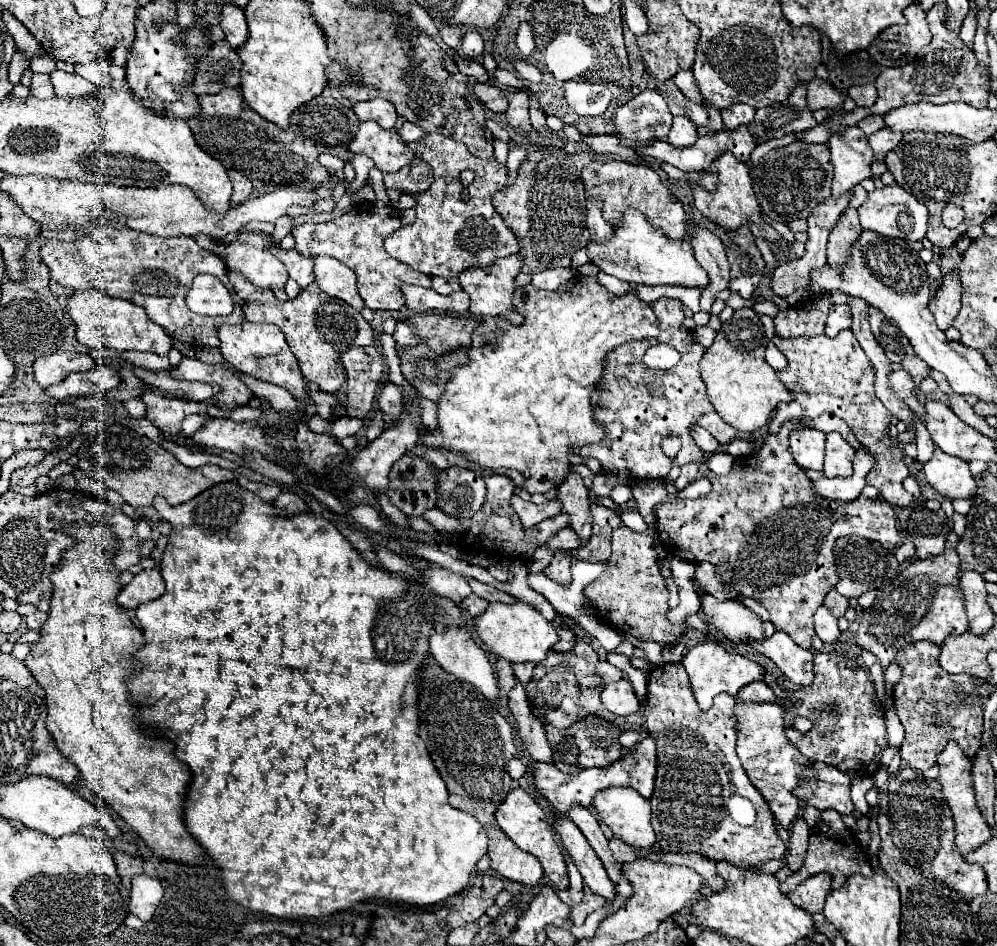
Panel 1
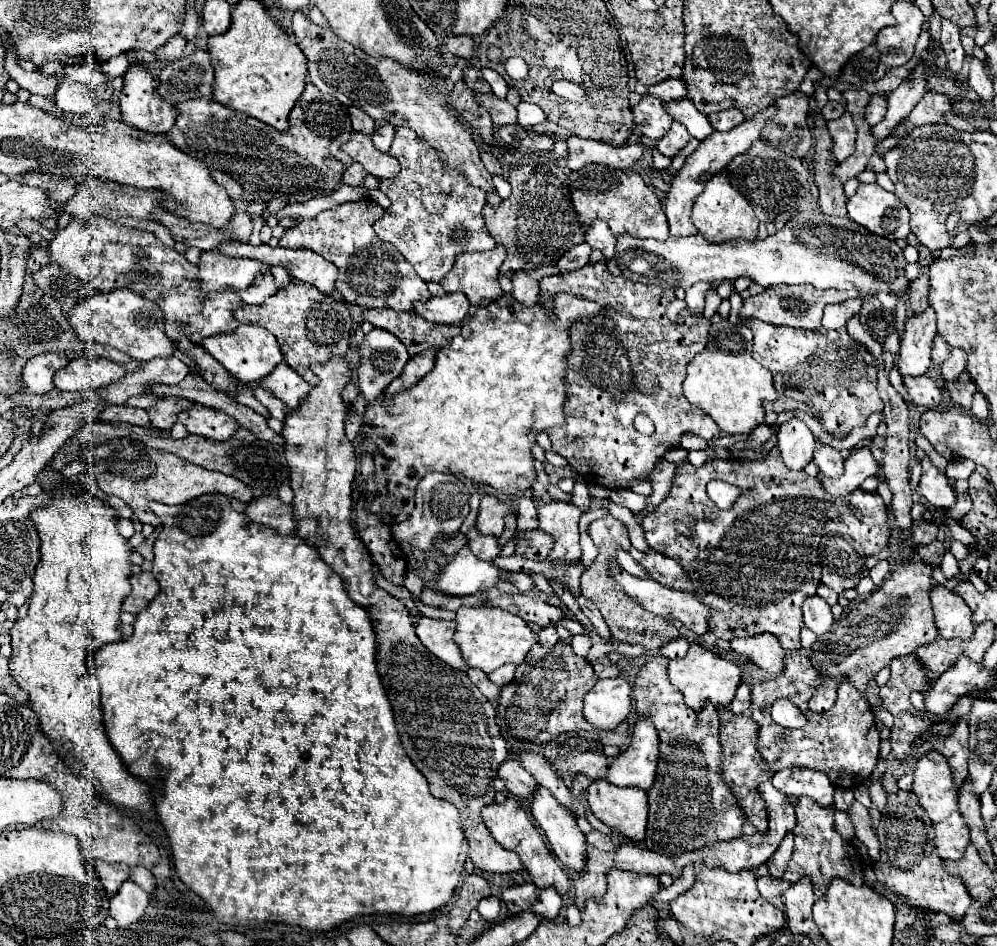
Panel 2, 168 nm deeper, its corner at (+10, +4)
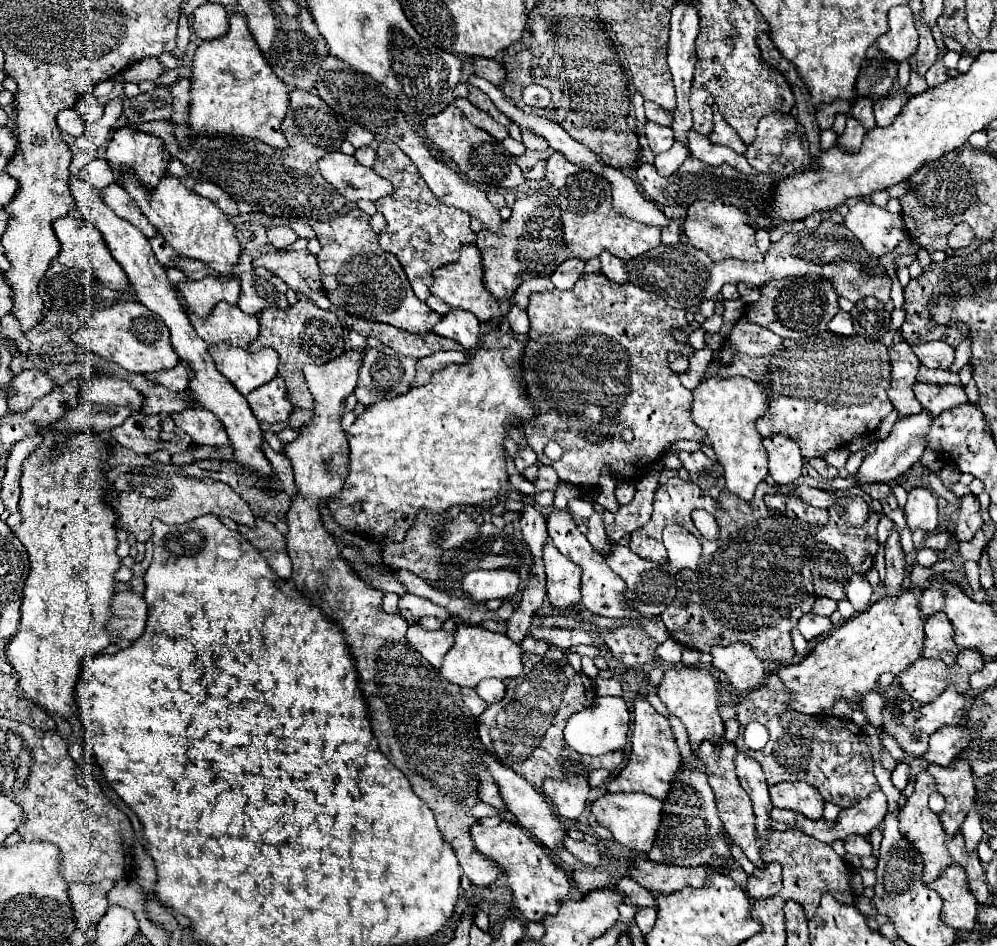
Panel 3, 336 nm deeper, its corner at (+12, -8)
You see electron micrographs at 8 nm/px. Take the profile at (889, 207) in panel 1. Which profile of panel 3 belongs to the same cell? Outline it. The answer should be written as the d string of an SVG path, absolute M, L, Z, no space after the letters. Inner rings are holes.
M862 199L850 207L844 217L844 225L854 233L868 253L886 255L896 249L896 245L906 237L906 225L900 215L886 211L874 203Z

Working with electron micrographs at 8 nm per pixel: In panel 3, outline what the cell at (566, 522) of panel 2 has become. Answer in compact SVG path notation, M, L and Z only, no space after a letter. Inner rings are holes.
M550 537L544 545L542 559L546 567L548 601L554 607L570 607L580 603L580 569L552 545Z

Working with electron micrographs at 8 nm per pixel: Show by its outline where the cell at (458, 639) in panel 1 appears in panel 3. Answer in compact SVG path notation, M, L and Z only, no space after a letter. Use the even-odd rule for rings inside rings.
M412 625L408 629L406 639L436 669L442 665L442 659L448 653L448 649L452 649L452 645L454 645L454 633L452 631L446 631L446 629L426 631L418 625Z

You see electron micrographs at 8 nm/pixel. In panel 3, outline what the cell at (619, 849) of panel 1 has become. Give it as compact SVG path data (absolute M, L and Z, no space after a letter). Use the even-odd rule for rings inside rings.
M568 837L568 839L564 841L564 847L566 847L576 859L580 859L580 861L592 865L592 867L600 865L600 849L598 849L596 845L590 845L590 843L586 843L586 841L574 841L574 839Z

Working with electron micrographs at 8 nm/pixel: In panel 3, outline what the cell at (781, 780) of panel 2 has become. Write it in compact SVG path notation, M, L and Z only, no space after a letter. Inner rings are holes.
M776 783L770 787L770 799L774 807L792 809L796 813L806 815L808 819L822 819L824 799L820 791L808 783Z

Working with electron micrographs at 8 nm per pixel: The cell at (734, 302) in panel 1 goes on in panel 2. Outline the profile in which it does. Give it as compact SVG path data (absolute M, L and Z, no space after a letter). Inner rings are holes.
M710 289L708 291L708 295L706 295L706 307L704 307L704 311L702 311L702 315L706 317L706 319L712 319L712 315L716 315L716 311L718 311L718 307L720 307L720 297L718 297L718 293L714 291L714 289Z

